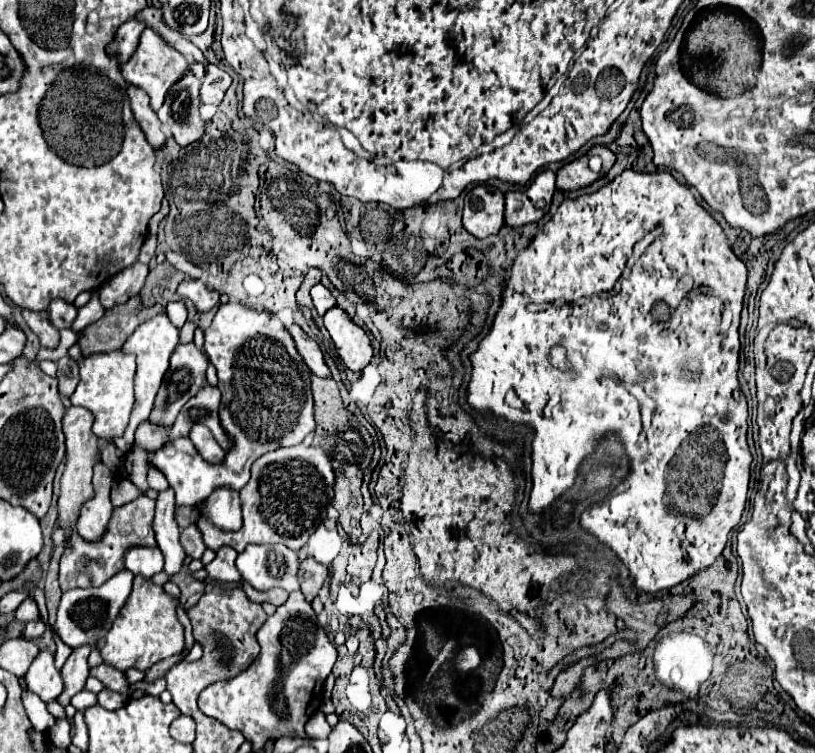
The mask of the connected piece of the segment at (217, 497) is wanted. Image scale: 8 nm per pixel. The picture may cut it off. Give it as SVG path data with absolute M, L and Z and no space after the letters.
M218 488L202 506L202 516L222 532L238 532L242 528L239 491Z

